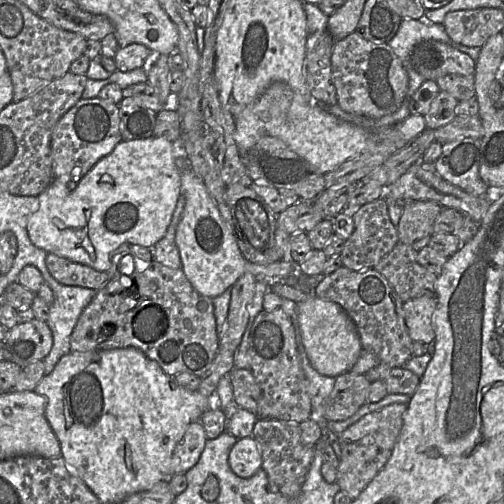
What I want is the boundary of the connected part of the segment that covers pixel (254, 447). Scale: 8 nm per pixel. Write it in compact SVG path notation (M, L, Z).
M253 437L238 439L229 453L228 463L237 476L252 477L262 466L261 450L256 440Z

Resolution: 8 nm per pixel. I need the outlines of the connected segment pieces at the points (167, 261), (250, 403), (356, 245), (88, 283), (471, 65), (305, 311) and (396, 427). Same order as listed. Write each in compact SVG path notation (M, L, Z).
M181 193L178 198L166 234L160 241L158 241L154 245L155 248L154 248L153 259L173 269L182 269L180 254L175 241L175 235L176 235L177 225L181 219L184 206L185 206L185 198Z
M233 369L229 379L236 405L256 415L262 392L252 372L249 369Z
M383 198L362 205L354 214L354 230L345 240L340 254L342 265L353 271L371 269L399 242L397 228L389 216L387 201Z
M47 253L45 263L50 275L66 286L81 286L98 291L108 283L107 272L52 253Z
M436 40L415 45L410 62L424 80L435 81L448 74L474 75L476 64L468 54Z
M311 294L305 301L297 303L297 317L302 343L312 367L321 375L335 378L343 373L350 372L363 349L357 328L345 310L331 300Z
M404 403L387 405L378 411L366 414L339 435L341 457L337 468L336 483L340 490L347 493L353 500L360 495L389 460L403 426L403 415L406 409L407 405Z

